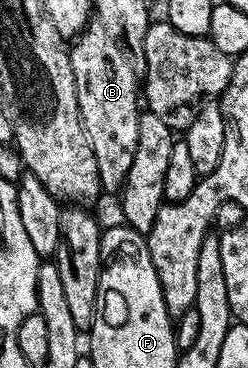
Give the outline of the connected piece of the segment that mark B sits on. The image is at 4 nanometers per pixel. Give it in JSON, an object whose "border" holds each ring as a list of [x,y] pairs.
{"border":[[[96,21],[87,23],[85,31],[73,40],[70,64],[72,77],[76,81],[76,101],[84,133],[88,137],[88,145],[92,145],[92,157],[96,159],[96,173],[100,177],[102,191],[117,192],[132,167],[132,157],[136,157],[136,141],[140,133],[139,76],[116,41],[104,33],[104,25]]]}

